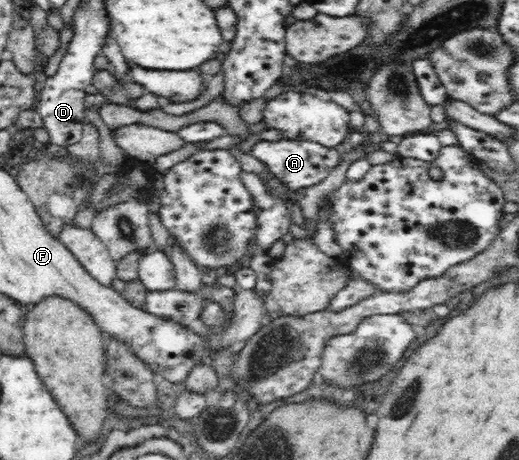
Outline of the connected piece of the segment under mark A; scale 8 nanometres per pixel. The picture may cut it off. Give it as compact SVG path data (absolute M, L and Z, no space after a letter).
M282 138L278 141L259 140L253 145L249 154L264 163L268 171L288 189L296 192L324 181L330 172L341 163L340 153L342 151L341 146L325 146L304 138L299 140Z

